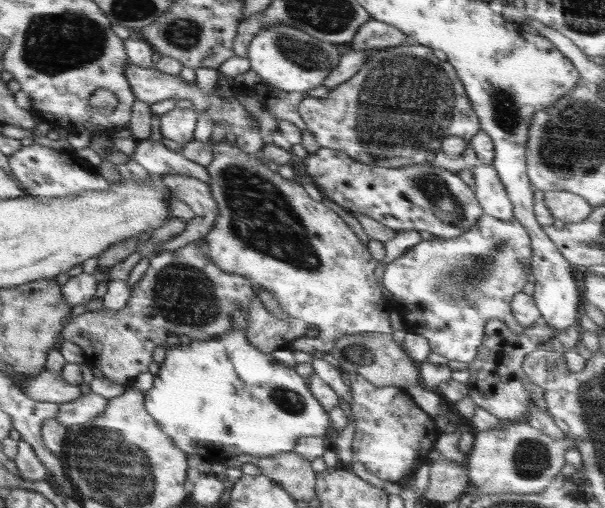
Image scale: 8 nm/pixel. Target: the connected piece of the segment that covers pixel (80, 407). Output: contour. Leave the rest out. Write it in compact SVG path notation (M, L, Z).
M90 392L72 401L59 404L59 412L54 418L66 429L70 429L72 426L92 421L106 409L106 406L107 399L104 396Z

